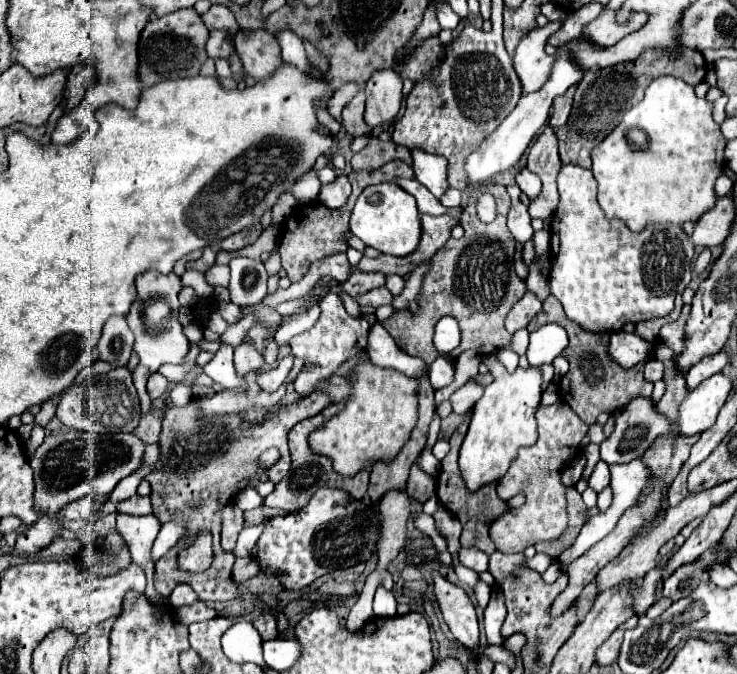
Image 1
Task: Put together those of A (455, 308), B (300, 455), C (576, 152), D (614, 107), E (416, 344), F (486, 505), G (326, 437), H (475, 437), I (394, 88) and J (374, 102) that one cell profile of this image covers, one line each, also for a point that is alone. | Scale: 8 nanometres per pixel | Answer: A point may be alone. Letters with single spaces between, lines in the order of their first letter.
A E
B
C D
F
G
H
I J

